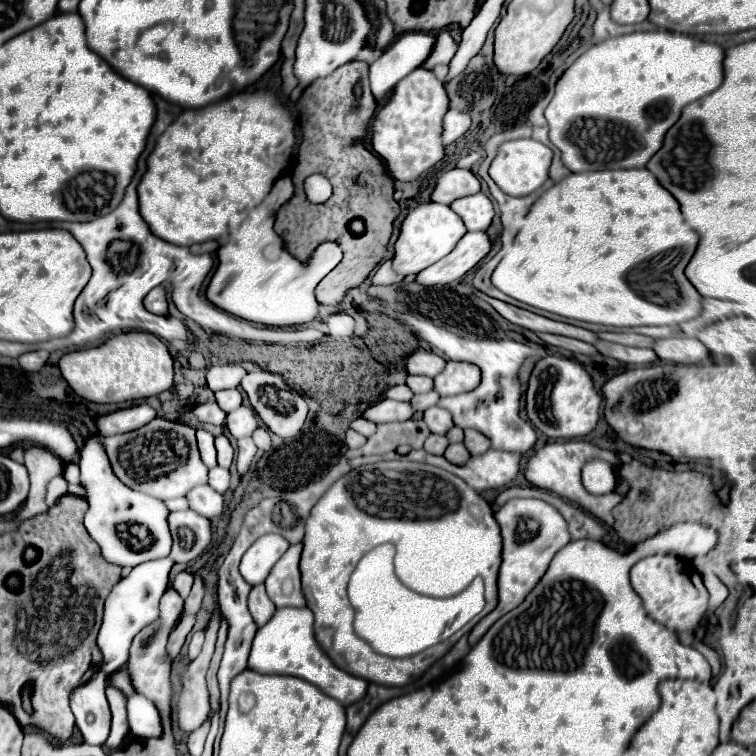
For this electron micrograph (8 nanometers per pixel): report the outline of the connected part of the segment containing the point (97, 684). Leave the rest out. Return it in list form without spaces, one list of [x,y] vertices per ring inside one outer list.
[[[99,670],[87,684],[75,688],[71,694],[71,710],[85,744],[103,746],[109,736],[109,704],[105,688],[107,676]]]

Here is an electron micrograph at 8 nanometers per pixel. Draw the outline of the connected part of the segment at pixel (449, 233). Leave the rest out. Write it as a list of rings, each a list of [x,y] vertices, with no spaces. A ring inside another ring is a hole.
[[[419,204],[413,208],[399,230],[397,242],[395,242],[395,252],[393,252],[393,270],[401,276],[409,274],[419,274],[427,266],[439,262],[443,256],[447,256],[455,244],[461,240],[461,236],[467,232],[465,224],[461,224],[461,218],[445,204]]]

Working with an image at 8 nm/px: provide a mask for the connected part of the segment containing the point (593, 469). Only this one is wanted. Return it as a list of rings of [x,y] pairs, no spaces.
[[[591,460],[591,464],[585,464],[581,476],[583,488],[589,494],[609,494],[615,488],[615,472],[603,460]]]

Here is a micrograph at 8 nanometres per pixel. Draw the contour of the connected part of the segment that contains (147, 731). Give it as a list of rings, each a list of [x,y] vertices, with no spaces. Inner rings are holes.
[[[135,694],[127,698],[127,720],[129,720],[131,734],[135,736],[143,736],[143,738],[161,736],[159,712],[143,696]]]

